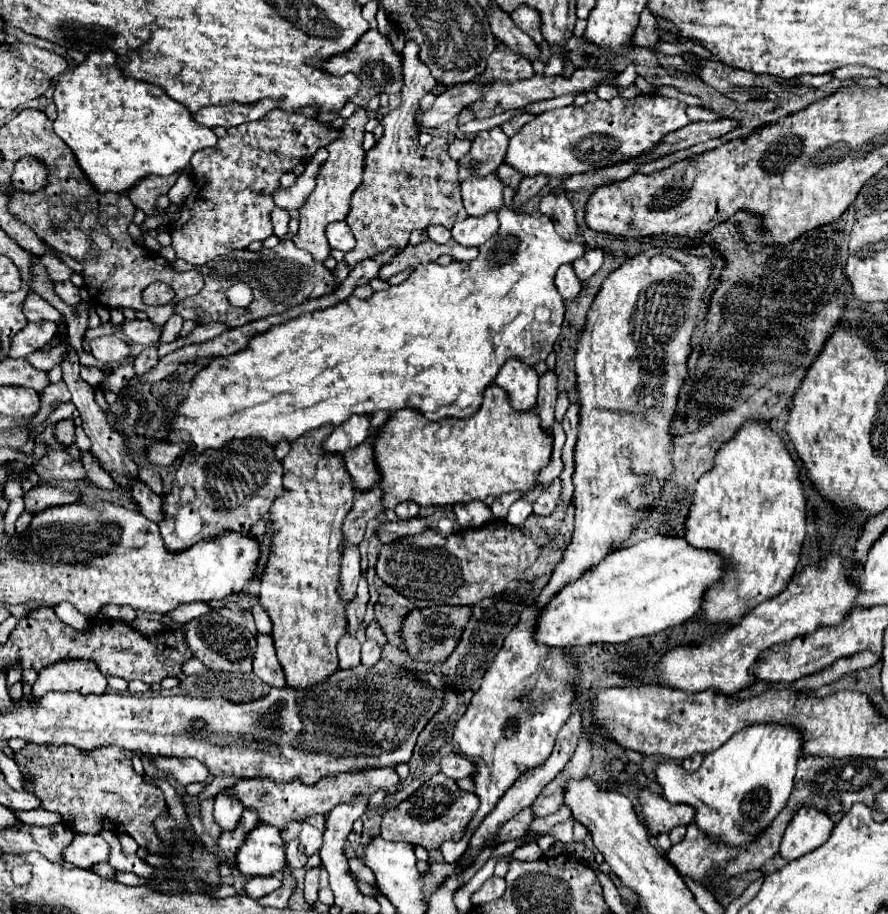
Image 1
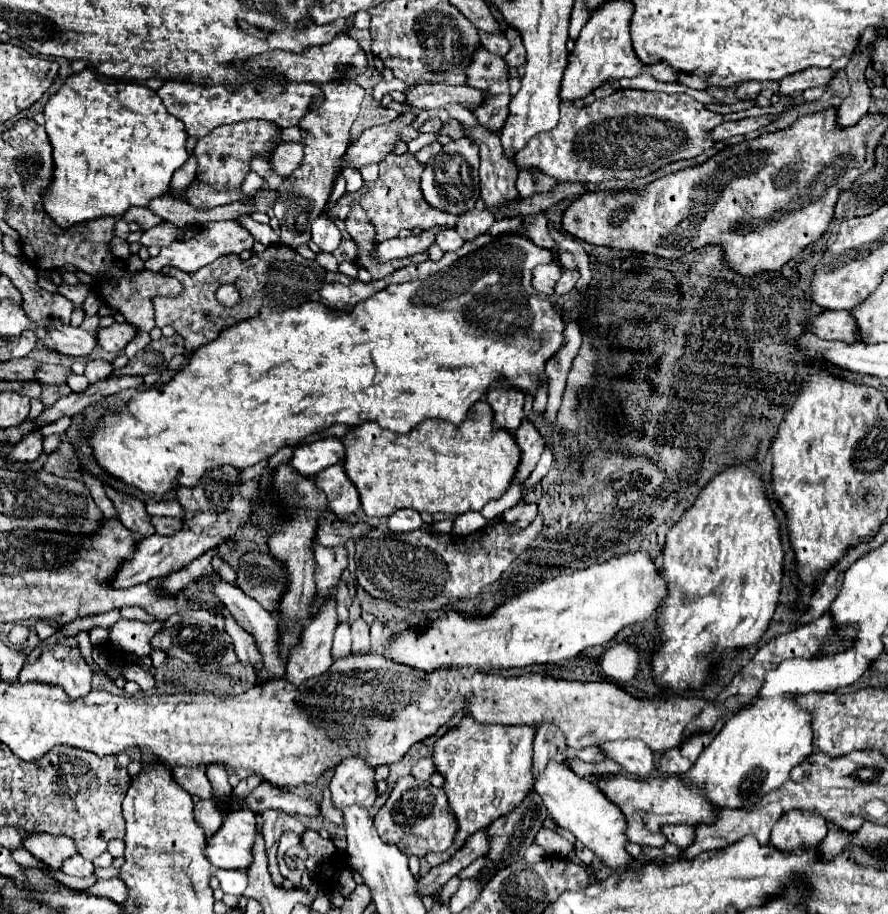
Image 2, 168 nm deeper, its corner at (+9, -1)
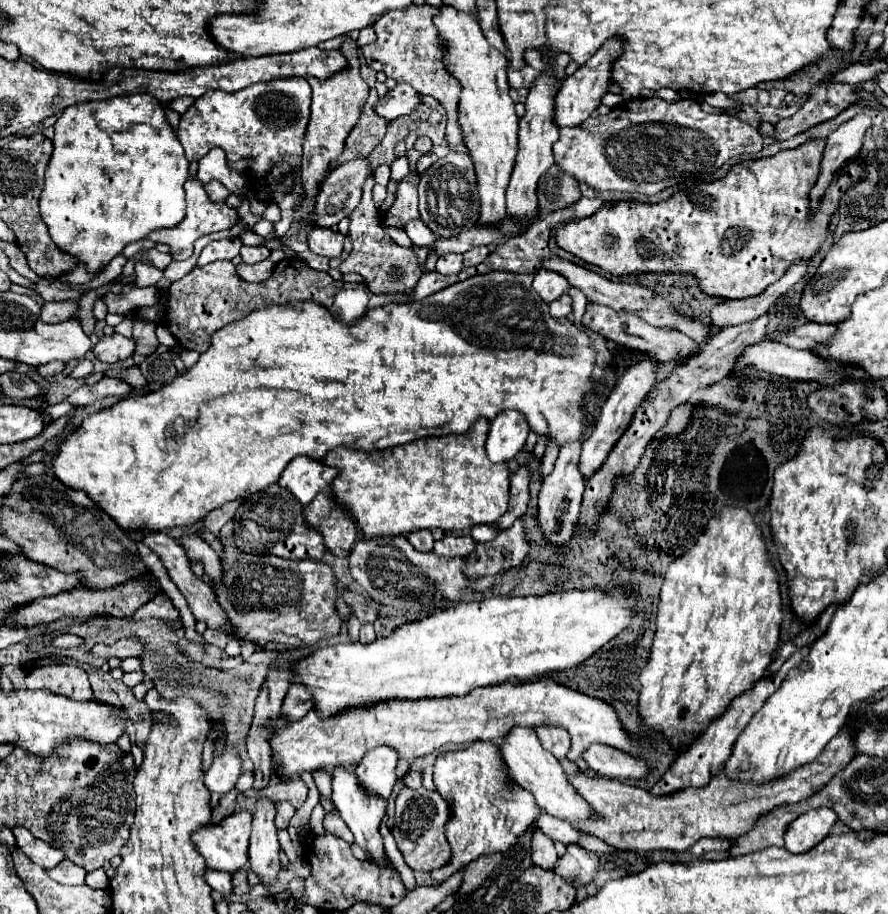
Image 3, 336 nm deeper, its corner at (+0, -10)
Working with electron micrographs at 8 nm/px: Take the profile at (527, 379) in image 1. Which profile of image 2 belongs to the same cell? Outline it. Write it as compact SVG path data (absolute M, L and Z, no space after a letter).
M491 390L491 394L487 394L487 404L493 410L493 430L505 430L505 432L515 432L523 418L523 402L525 396L519 394L519 390Z

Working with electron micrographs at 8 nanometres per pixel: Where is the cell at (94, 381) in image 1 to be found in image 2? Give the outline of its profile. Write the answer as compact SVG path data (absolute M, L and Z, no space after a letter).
M39 364L35 370L35 380L41 384L63 384L71 370L53 364Z

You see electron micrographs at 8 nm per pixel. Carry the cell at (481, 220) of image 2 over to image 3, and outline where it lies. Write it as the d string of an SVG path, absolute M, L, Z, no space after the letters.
M486 245L472 247L470 251L464 253L464 267L476 267L476 265L480 265L488 257L488 253L490 253L490 249Z

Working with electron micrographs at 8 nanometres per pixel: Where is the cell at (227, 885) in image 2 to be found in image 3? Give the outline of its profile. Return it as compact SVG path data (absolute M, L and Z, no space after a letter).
M208 869L208 871L206 871L206 879L208 879L208 885L210 885L212 889L220 891L224 897L228 897L228 895L234 893L234 891L232 891L232 875L222 873L222 871L212 871L212 869Z

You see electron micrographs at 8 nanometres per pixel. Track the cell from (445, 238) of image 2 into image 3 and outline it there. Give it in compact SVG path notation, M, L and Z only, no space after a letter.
M460 253L444 255L436 263L436 271L440 271L442 275L456 275L462 269L462 261L464 261L464 257Z

